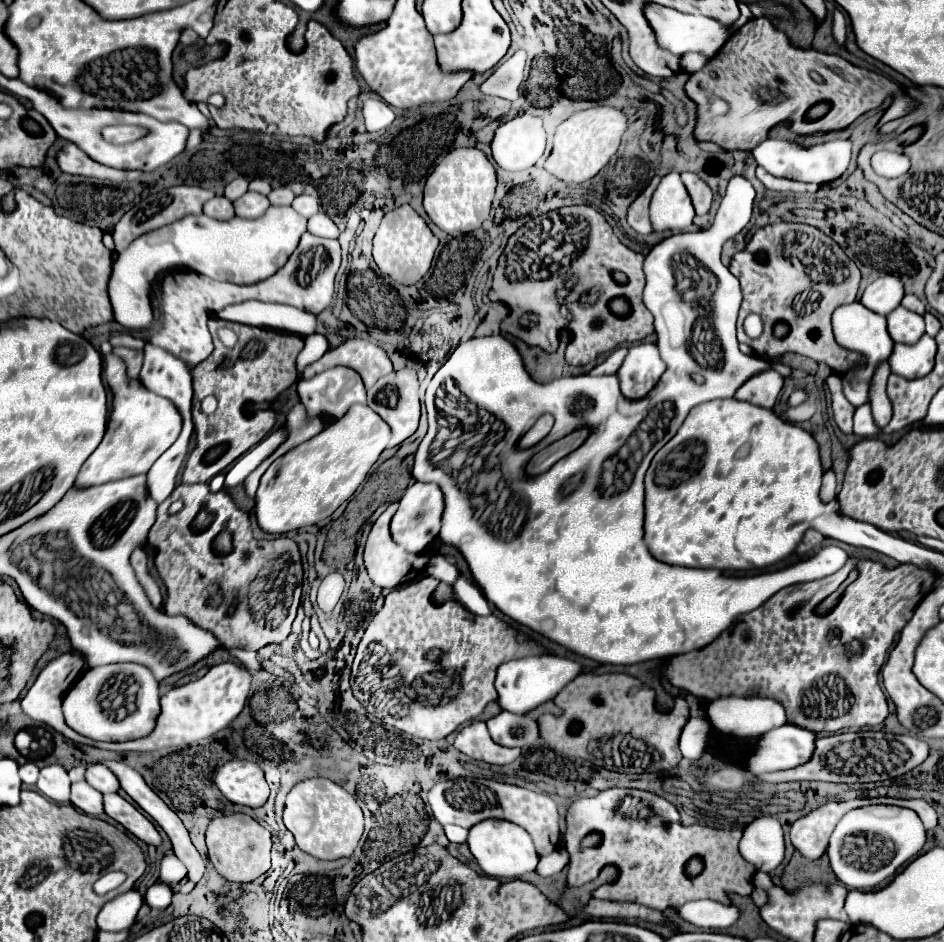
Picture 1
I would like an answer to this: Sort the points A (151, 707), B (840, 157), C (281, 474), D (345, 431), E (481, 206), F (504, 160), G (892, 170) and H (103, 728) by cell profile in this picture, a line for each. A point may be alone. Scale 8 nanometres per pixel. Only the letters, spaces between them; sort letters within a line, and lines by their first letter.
A H
B
C D
E
F
G

